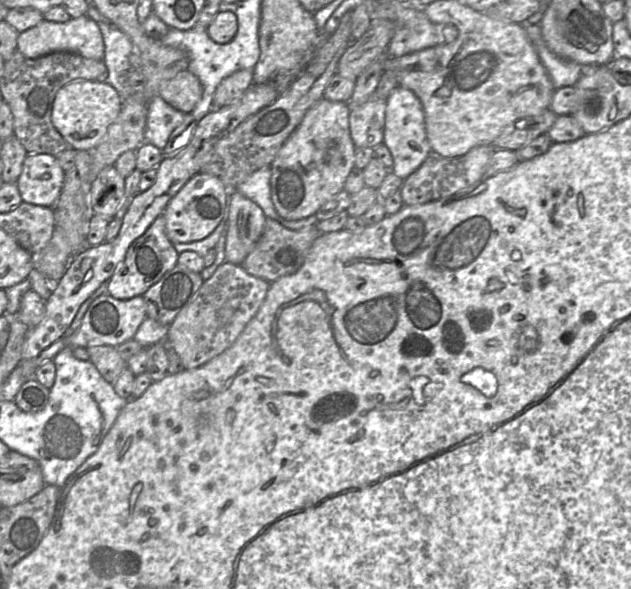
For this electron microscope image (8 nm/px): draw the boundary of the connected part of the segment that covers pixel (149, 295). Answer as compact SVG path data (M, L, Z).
M177 264L143 294L147 317L170 326L178 313L191 302L203 282L200 273Z

